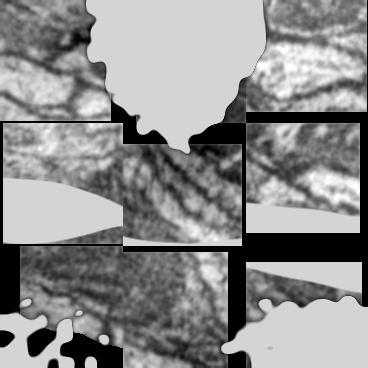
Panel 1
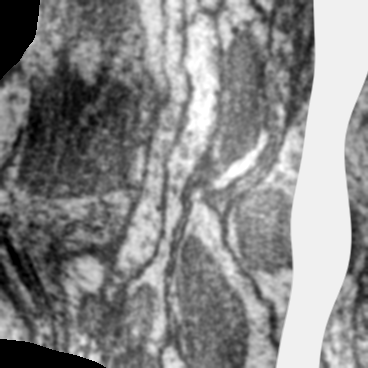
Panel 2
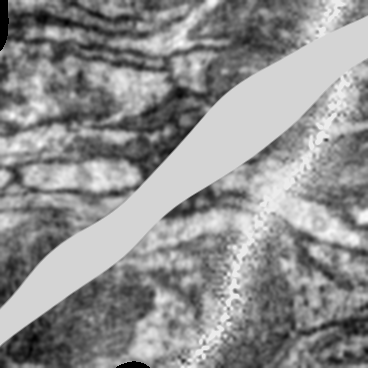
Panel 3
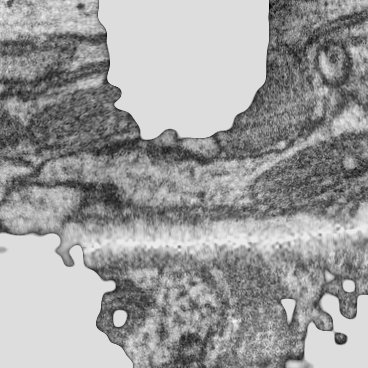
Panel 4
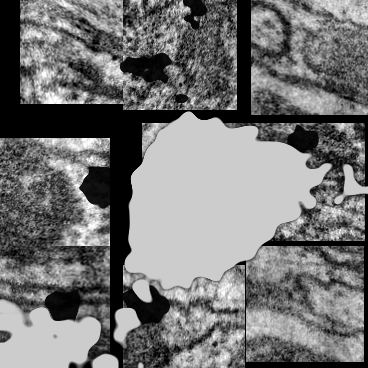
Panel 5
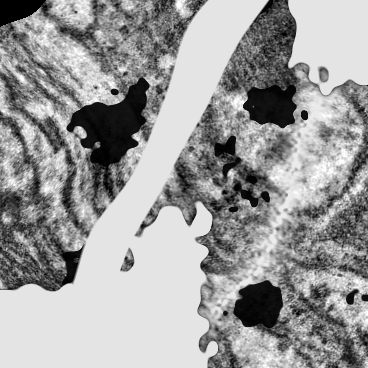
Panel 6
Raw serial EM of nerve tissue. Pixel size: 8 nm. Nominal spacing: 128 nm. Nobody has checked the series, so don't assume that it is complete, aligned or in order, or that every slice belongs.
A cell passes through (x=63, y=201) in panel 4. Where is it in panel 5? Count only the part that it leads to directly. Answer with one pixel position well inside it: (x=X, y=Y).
(x=344, y=307)

